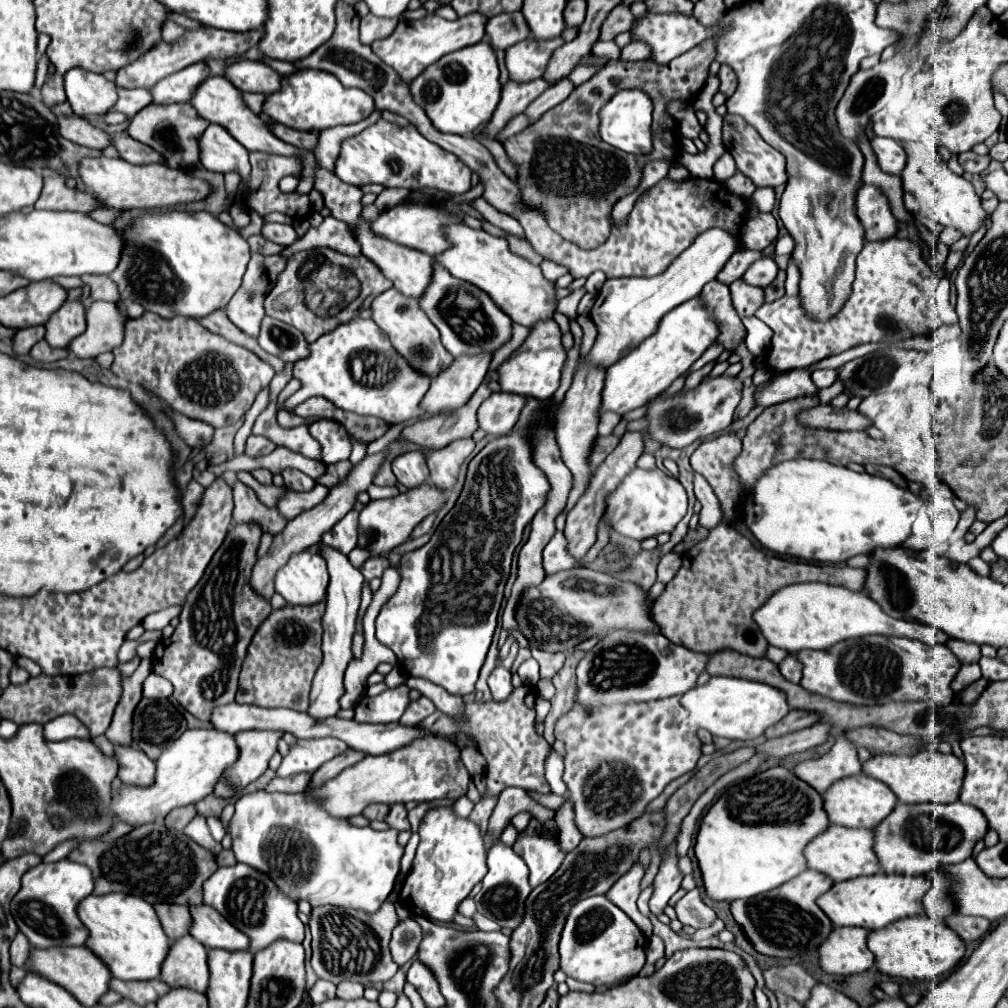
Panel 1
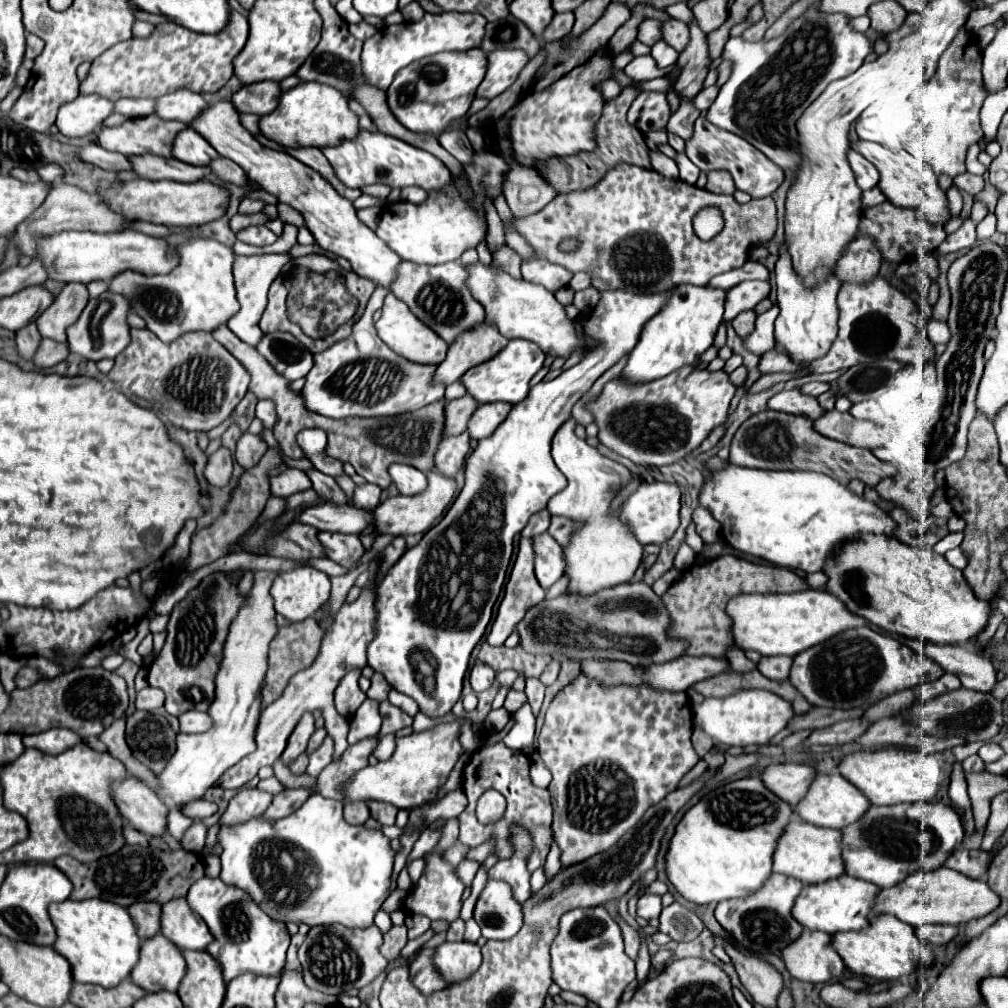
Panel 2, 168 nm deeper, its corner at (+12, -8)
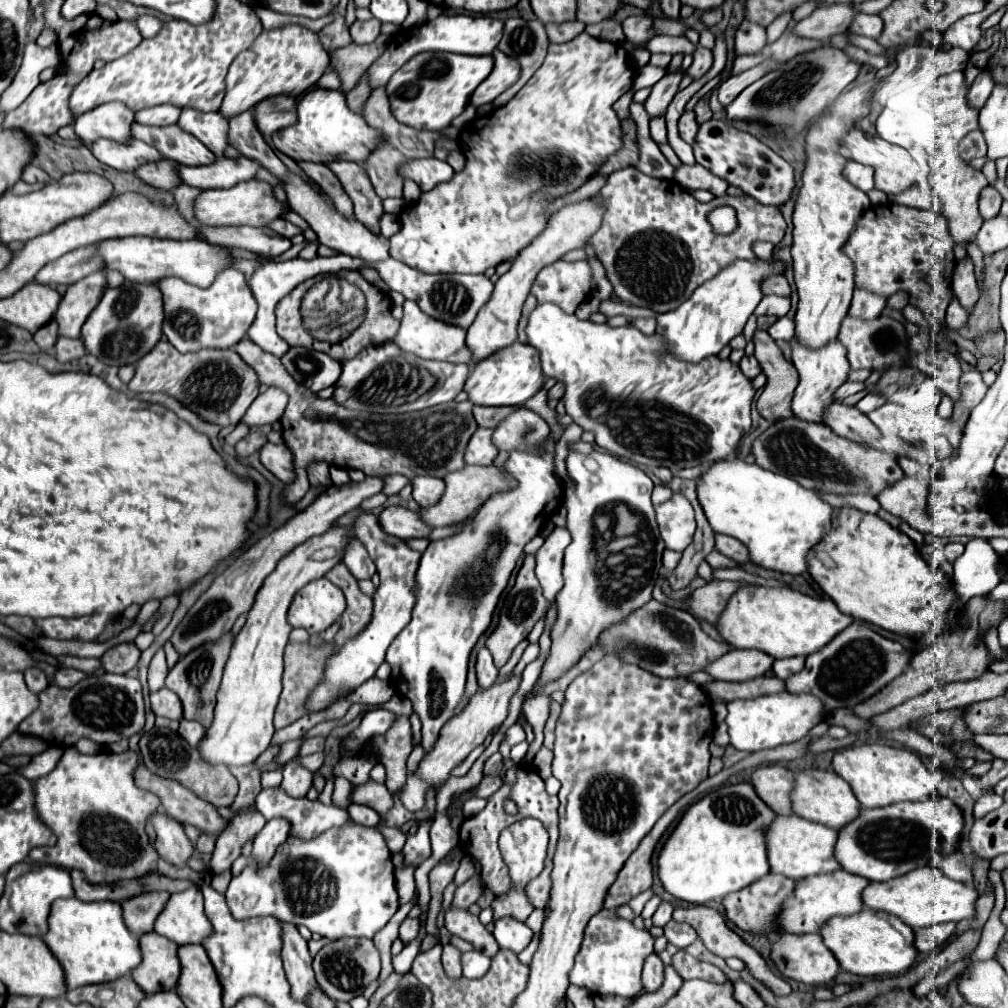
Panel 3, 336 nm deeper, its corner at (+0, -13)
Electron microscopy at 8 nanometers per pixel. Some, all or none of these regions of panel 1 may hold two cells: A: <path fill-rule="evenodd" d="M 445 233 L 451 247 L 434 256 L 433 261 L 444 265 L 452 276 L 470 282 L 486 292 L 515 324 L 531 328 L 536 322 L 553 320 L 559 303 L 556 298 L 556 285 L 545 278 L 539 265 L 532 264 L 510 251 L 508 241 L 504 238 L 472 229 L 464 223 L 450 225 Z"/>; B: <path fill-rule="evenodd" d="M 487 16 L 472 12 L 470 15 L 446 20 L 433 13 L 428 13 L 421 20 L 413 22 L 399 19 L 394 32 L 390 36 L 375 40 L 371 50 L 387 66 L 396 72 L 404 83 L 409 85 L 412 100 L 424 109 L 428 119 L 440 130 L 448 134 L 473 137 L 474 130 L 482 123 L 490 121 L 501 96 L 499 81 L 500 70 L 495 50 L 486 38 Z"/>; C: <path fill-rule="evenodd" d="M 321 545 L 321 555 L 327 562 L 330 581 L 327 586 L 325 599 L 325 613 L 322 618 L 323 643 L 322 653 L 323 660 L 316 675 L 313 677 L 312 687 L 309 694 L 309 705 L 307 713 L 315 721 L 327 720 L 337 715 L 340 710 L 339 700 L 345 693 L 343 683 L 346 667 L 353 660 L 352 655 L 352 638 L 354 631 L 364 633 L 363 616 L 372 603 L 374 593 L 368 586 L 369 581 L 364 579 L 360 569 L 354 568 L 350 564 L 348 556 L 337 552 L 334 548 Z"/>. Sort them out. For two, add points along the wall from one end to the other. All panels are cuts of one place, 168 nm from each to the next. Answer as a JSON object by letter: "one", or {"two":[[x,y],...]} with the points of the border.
{"A":"one","B":{"two":[[485,38],[442,55],[429,63],[408,84]]},"C":{"two":[[364,579],[355,617],[357,629]]}}

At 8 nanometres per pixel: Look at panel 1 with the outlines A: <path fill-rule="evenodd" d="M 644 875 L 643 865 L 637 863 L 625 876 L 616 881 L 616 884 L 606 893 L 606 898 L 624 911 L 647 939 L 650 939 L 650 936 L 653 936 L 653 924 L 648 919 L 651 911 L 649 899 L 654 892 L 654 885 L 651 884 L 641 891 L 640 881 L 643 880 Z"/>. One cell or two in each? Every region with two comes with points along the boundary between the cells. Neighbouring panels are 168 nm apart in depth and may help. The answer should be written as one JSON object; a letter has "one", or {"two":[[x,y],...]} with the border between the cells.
{"A":{"two":[[641,891],[635,903],[638,909],[647,917]]}}

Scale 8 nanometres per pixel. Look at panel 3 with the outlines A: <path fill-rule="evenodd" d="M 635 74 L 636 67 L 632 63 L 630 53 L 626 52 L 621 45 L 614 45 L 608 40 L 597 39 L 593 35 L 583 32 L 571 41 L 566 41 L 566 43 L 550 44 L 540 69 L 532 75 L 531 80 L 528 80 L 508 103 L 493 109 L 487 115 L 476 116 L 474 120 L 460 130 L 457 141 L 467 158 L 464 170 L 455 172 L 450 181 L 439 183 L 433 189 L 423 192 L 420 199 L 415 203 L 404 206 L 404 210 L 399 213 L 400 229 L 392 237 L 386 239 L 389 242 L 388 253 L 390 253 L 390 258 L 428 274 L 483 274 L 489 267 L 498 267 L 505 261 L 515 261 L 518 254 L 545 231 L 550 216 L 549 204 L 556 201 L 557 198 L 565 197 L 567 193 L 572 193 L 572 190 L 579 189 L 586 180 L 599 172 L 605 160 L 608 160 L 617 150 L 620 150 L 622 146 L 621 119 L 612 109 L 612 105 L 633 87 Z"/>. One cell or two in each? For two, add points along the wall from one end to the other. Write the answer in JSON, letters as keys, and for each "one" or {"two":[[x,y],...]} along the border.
{"A":"one"}

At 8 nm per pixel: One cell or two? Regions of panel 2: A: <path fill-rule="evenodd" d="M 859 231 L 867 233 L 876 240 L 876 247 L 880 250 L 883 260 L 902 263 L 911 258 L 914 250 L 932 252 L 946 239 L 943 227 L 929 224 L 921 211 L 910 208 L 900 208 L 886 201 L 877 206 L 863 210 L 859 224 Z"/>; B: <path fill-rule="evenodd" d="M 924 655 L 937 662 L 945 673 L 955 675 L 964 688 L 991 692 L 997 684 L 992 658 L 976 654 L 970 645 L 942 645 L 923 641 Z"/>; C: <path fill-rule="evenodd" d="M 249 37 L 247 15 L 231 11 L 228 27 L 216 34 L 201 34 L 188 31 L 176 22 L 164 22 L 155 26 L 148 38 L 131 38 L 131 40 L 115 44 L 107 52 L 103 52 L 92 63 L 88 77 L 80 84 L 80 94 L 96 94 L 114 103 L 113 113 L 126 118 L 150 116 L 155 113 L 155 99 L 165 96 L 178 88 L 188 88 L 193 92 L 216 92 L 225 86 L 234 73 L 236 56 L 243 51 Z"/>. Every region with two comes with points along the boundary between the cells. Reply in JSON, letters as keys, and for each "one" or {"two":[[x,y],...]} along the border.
{"A":"one","B":"one","C":{"two":[[154,99],[147,97],[122,97],[114,103]]}}

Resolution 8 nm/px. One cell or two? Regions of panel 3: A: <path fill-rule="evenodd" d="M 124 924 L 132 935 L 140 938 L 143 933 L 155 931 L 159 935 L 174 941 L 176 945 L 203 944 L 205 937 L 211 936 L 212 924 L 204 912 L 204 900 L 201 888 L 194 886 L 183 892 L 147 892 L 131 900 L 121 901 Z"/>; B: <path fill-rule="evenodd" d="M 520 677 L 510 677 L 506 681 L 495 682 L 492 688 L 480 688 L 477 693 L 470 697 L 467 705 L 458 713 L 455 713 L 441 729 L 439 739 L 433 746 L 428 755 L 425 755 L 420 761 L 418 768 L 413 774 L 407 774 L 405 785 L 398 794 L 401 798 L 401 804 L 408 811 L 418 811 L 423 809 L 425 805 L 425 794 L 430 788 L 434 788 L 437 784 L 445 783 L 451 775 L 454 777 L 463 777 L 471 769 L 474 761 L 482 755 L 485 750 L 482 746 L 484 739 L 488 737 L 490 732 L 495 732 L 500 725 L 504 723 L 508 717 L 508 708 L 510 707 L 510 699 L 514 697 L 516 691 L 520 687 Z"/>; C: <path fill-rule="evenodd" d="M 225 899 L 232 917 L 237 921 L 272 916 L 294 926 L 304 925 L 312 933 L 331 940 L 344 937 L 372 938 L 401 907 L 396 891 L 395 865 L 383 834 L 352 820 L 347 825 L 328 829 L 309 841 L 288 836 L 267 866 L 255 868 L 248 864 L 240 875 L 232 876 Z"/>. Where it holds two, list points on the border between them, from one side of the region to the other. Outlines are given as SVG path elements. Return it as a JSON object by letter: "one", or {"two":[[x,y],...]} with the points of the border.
{"A":{"two":[[170,894],[155,918],[153,930]]},"B":{"two":[[481,745],[473,749],[450,772],[451,774]]},"C":"one"}

